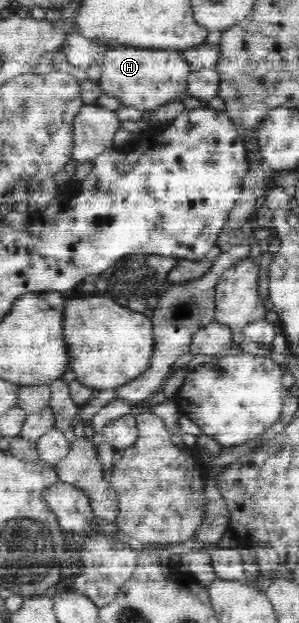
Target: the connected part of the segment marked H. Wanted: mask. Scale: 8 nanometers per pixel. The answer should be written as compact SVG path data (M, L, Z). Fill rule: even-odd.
M114 46L99 63L102 76L98 83L104 94L119 98L124 105L131 105L142 111L153 111L169 101L183 100L187 96L192 68L184 56L184 51Z

